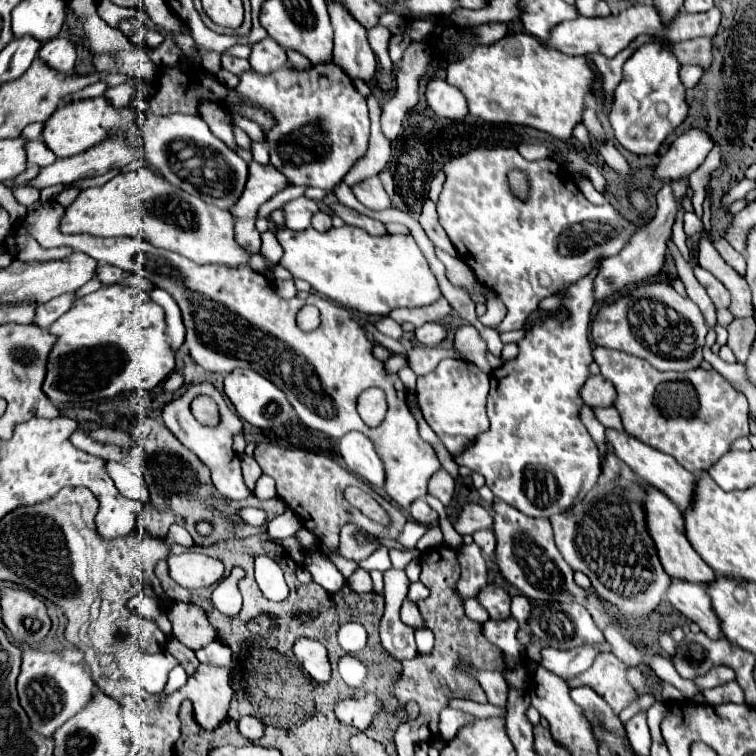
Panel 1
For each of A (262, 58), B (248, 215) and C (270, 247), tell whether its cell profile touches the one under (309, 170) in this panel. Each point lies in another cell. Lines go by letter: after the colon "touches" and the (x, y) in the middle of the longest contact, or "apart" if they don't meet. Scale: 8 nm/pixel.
A: touches (267, 72)
B: touches (280, 171)
C: apart

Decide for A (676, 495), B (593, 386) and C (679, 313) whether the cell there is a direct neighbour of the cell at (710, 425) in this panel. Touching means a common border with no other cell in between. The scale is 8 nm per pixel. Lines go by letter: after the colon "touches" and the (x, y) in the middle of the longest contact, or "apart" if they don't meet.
A: touches (659, 450)
B: touches (612, 384)
C: touches (644, 359)

